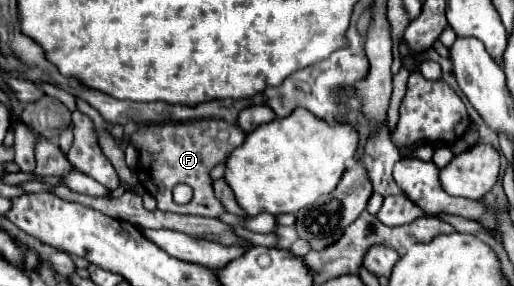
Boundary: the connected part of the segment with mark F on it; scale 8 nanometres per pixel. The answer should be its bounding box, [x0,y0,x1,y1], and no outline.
[130,120,246,218]

